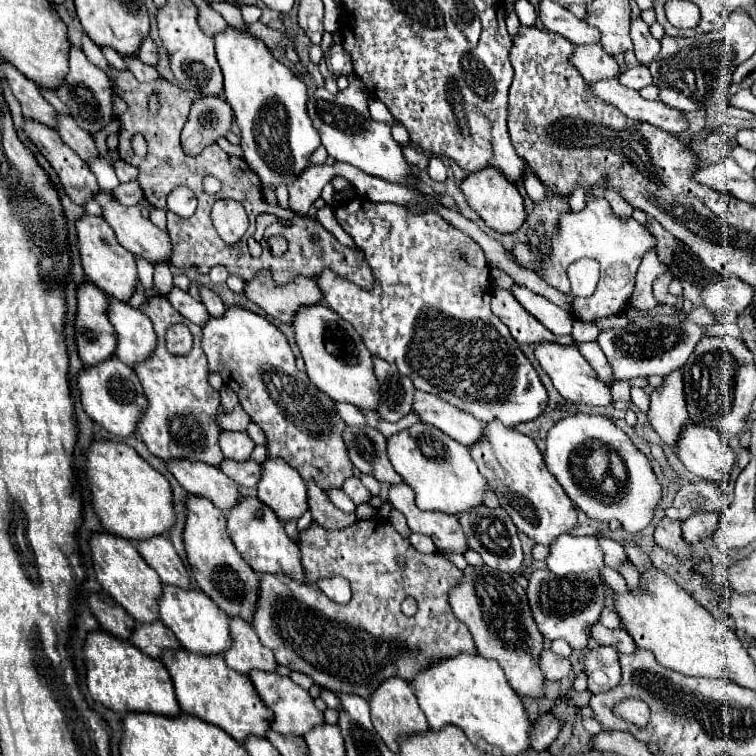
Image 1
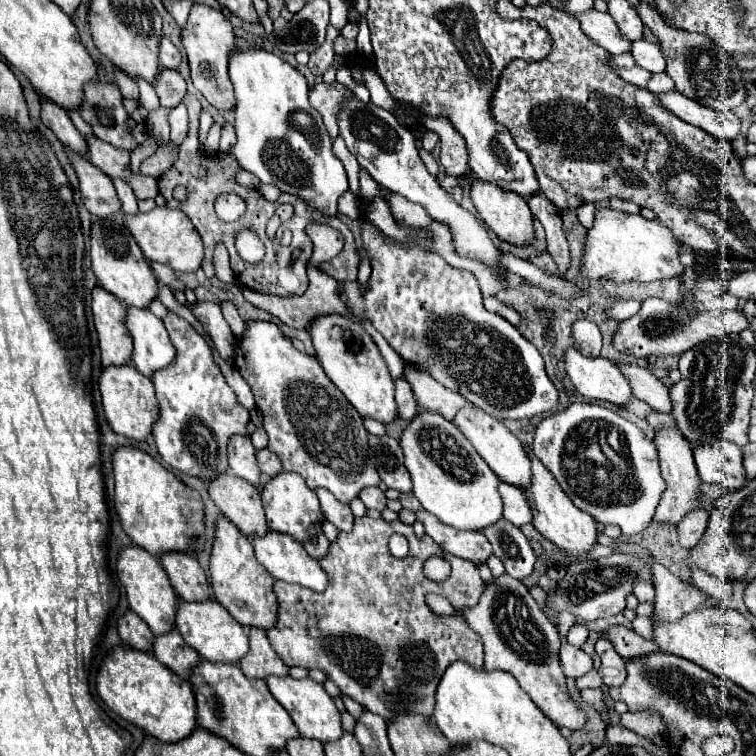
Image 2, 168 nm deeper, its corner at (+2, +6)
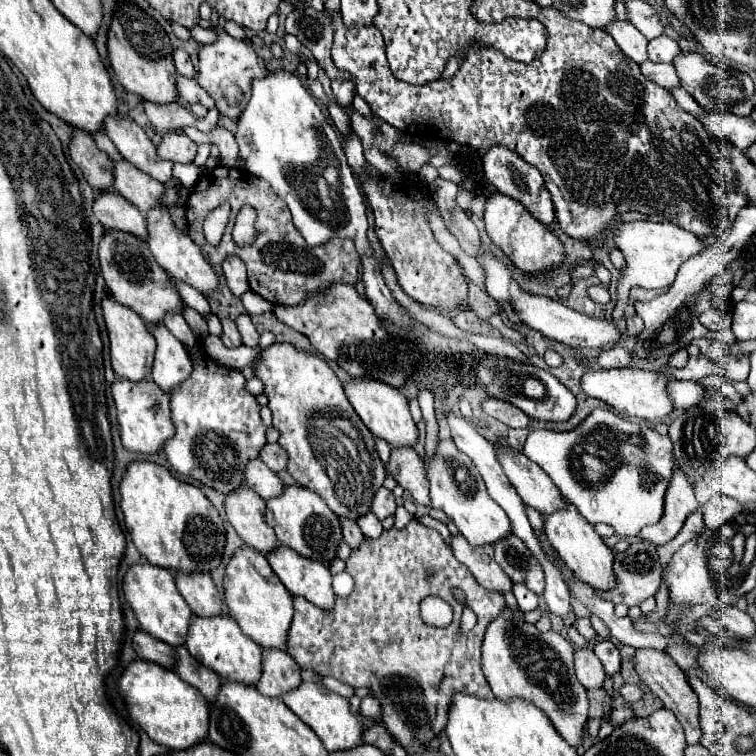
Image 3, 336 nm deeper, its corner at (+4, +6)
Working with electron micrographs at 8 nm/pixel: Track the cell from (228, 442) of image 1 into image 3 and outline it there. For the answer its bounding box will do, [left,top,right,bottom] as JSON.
[245,458,285,500]

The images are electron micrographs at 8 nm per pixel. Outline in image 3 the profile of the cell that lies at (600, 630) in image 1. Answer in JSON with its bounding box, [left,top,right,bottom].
[635,648,701,744]

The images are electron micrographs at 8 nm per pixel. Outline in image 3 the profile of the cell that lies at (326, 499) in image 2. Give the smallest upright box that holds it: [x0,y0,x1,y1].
[341,518,365,550]

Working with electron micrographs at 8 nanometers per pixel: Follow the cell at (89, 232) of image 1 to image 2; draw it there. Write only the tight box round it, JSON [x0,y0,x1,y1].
[91,216,157,308]

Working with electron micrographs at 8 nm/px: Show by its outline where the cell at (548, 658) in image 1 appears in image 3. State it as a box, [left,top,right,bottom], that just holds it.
[575,648,605,690]

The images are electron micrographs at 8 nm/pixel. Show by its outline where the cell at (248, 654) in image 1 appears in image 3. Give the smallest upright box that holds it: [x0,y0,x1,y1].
[257,650,301,698]

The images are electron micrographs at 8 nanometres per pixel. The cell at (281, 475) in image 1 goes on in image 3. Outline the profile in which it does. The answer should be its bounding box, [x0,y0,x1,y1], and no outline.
[267,486,343,564]

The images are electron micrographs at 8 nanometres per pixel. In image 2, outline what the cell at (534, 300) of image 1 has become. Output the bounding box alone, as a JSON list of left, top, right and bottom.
[571,320,601,356]

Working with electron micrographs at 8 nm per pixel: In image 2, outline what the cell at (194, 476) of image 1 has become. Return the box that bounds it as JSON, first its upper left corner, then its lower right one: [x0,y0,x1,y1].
[209,474,267,536]

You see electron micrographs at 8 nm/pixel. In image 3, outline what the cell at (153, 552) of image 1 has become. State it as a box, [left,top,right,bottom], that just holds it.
[175,574,223,616]

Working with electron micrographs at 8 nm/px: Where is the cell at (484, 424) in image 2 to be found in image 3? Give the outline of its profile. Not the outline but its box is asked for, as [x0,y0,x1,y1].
[495,448,567,514]

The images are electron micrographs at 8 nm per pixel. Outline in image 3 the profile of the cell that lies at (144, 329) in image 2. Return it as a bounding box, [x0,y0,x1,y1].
[151,324,193,392]

